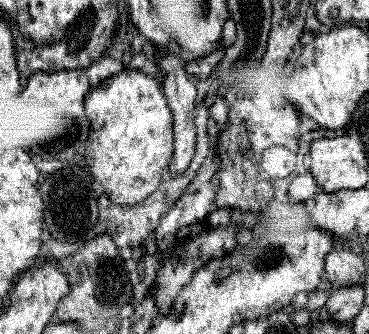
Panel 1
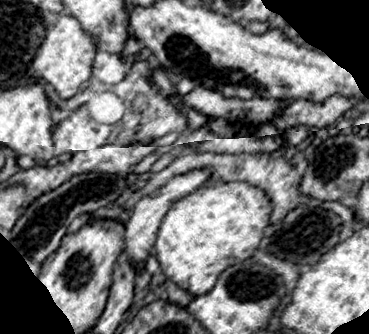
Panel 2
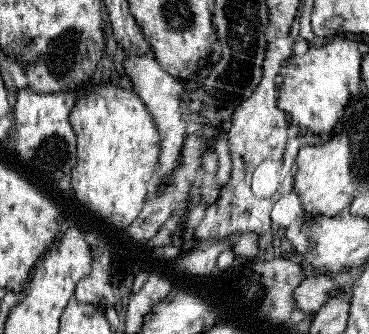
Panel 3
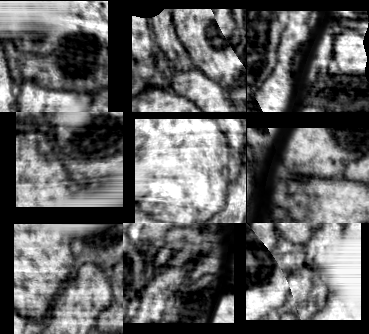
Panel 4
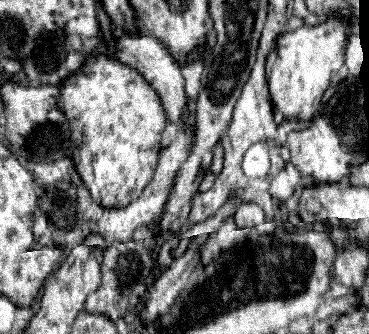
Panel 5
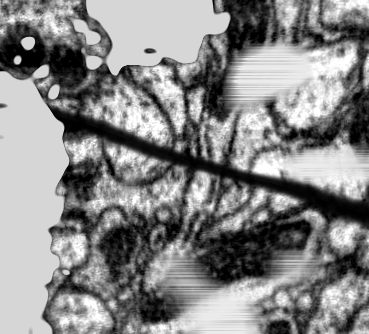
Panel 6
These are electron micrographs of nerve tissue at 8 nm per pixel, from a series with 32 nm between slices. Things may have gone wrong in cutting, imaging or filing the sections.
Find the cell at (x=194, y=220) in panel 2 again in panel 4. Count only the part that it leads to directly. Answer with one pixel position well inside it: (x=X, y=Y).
(x=179, y=150)

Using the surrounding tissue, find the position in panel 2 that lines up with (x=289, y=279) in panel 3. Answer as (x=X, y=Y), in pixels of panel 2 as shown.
(x=147, y=21)

